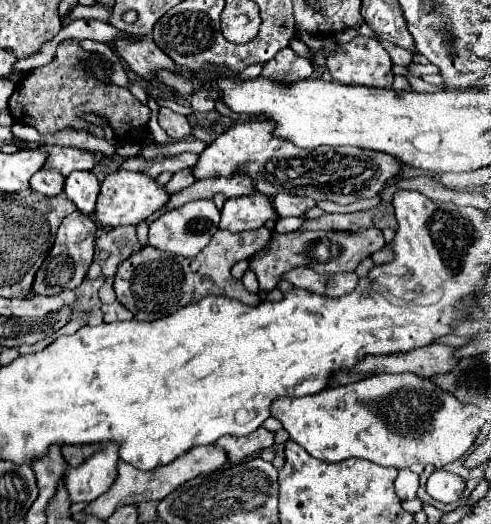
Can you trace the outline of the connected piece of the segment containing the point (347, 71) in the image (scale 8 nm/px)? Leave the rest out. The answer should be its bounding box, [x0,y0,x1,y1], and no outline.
[326,35,394,89]

